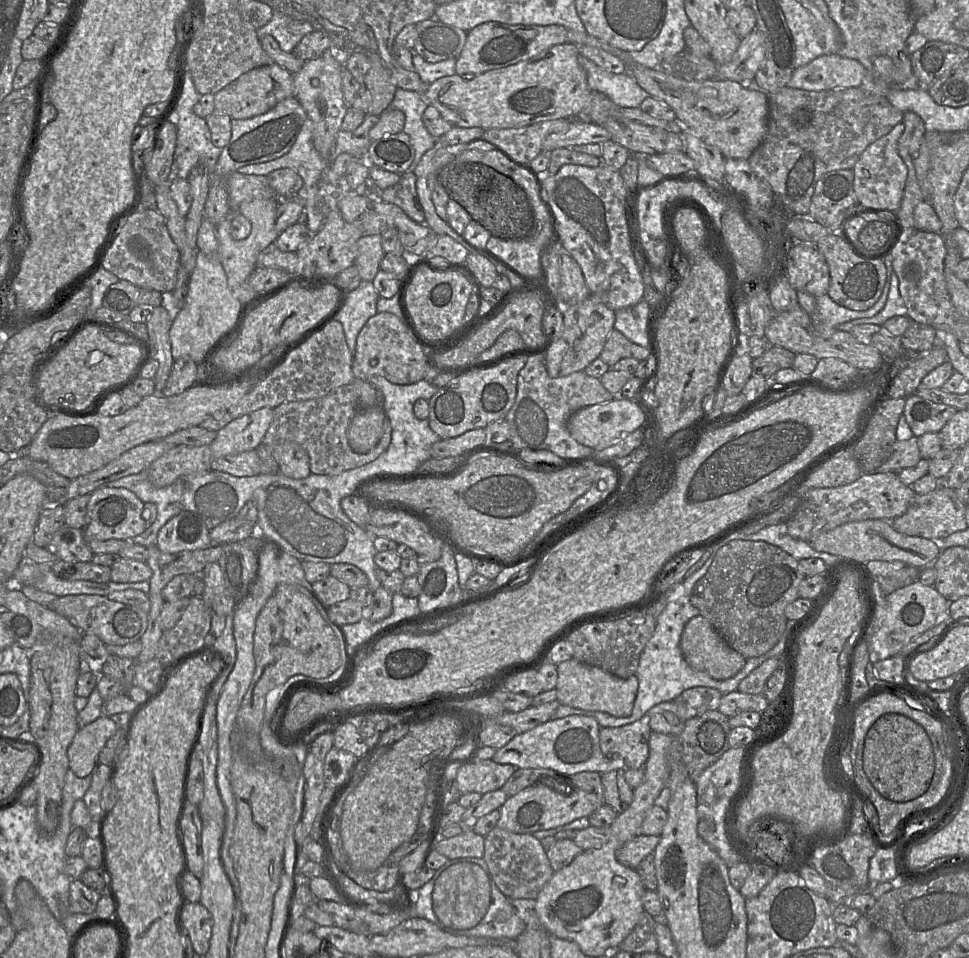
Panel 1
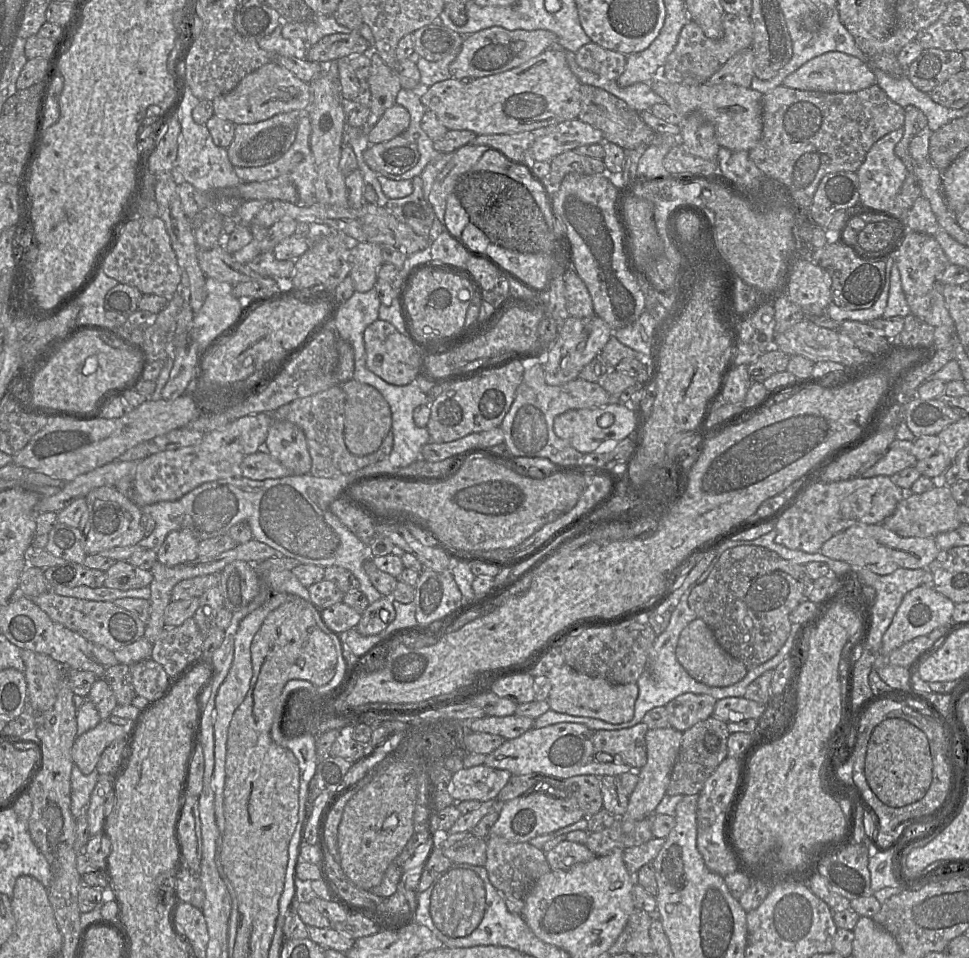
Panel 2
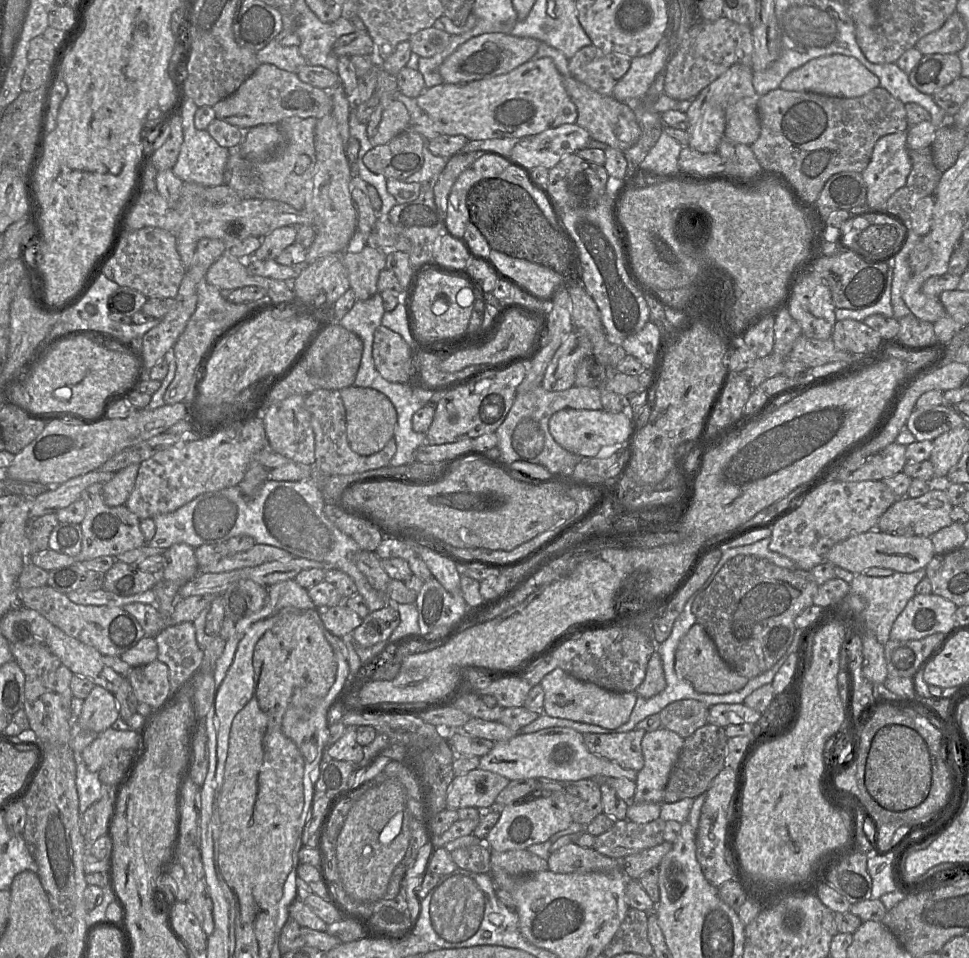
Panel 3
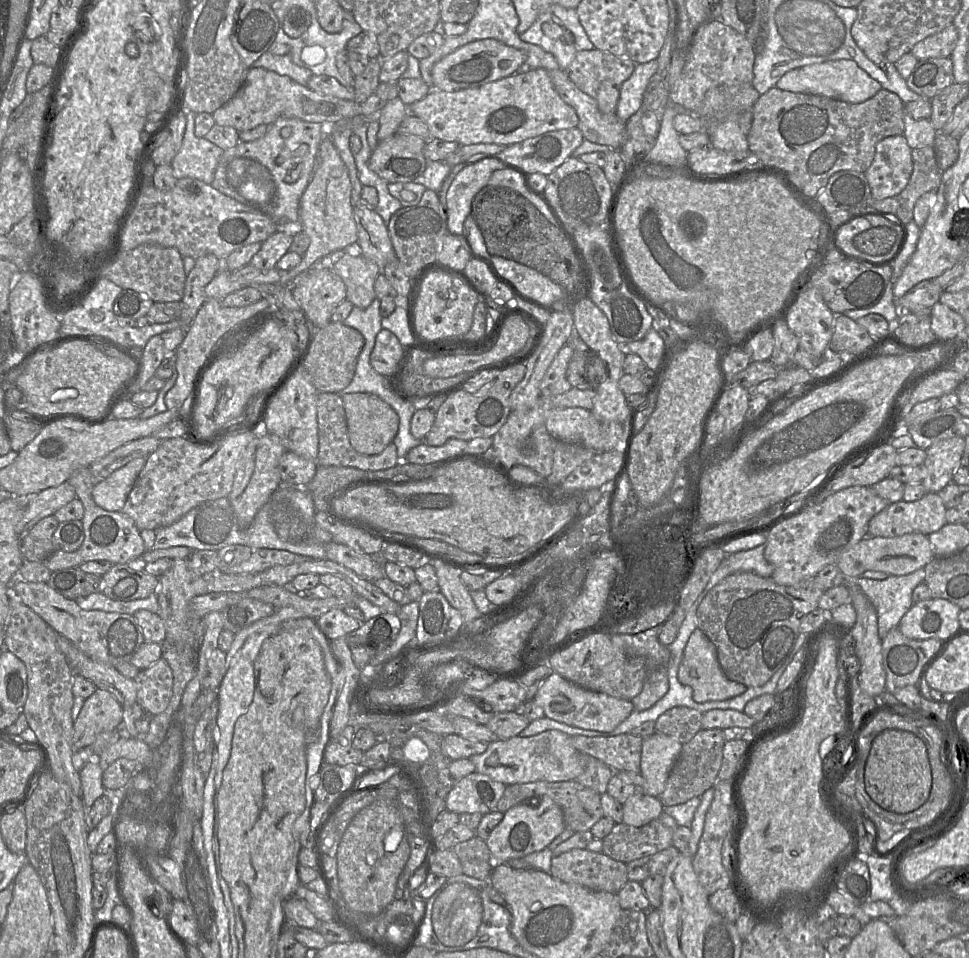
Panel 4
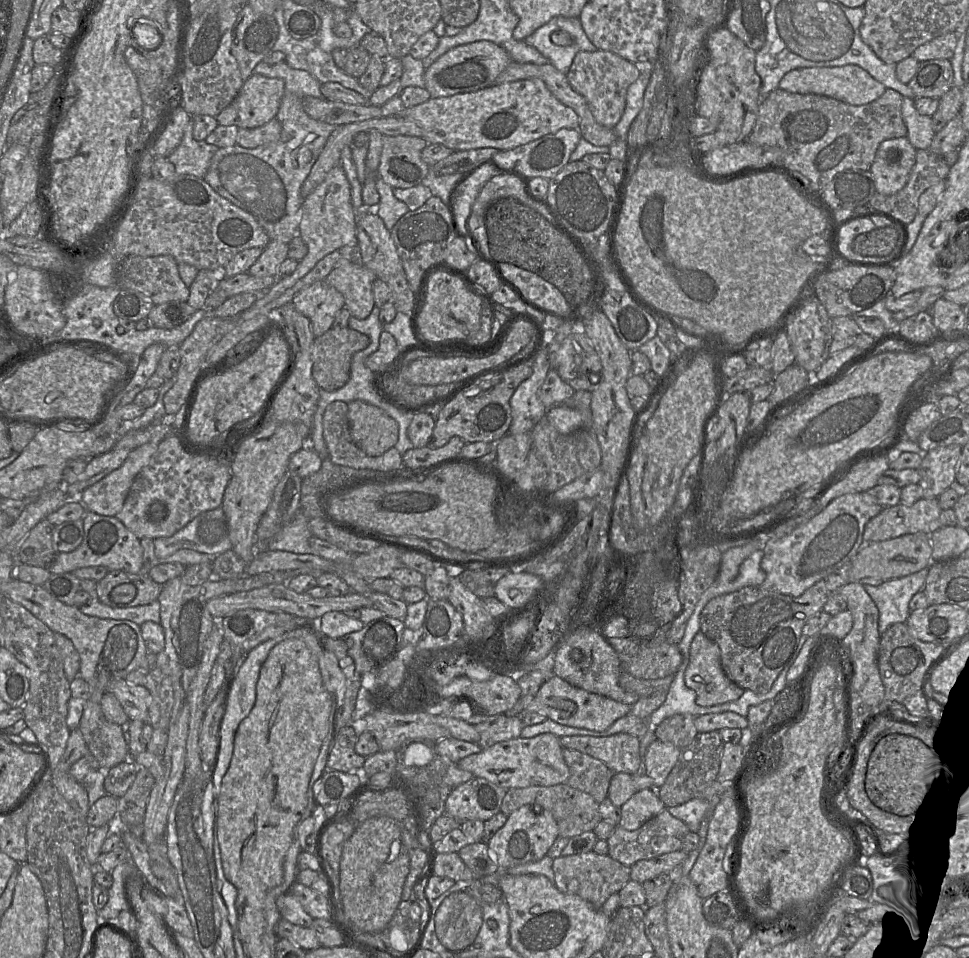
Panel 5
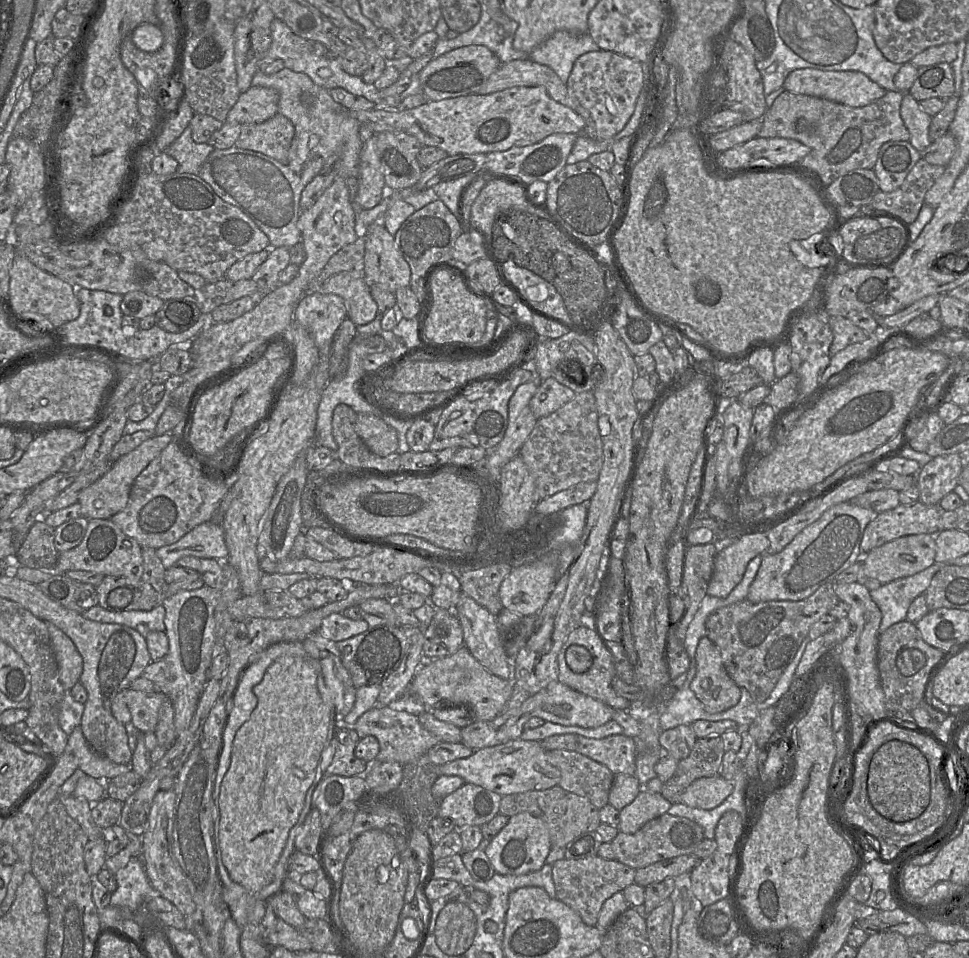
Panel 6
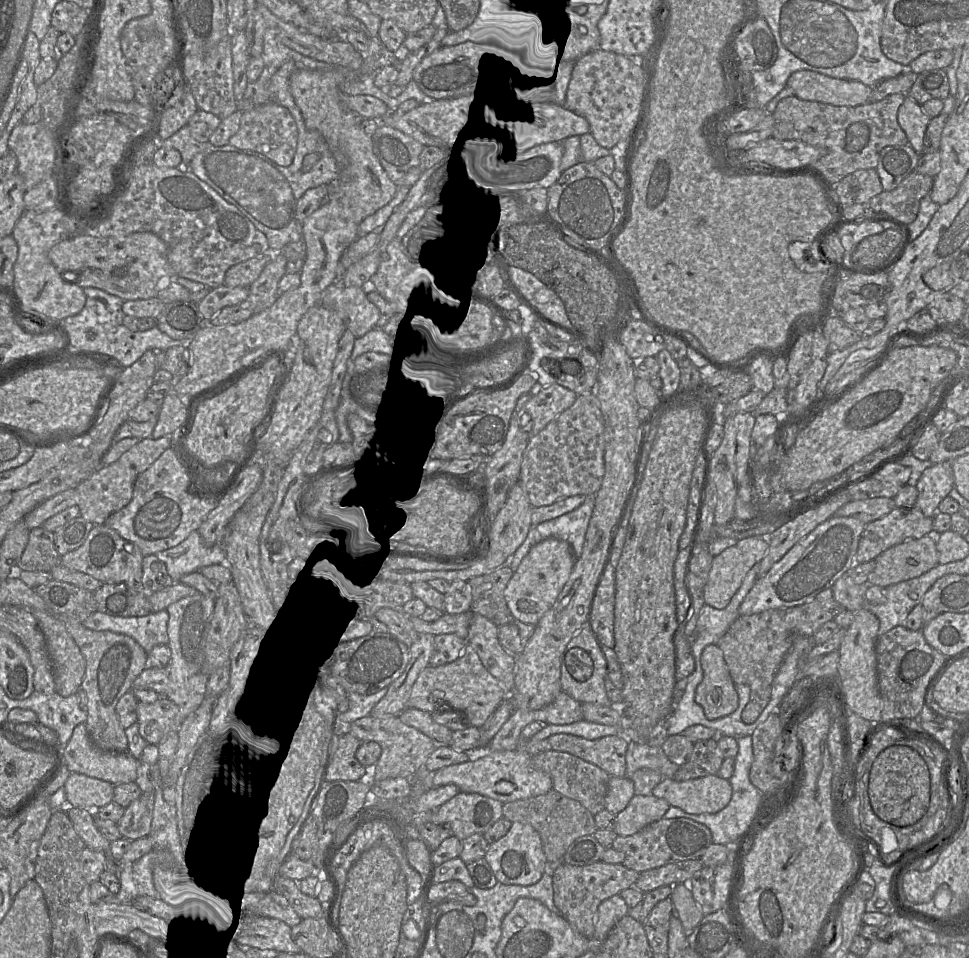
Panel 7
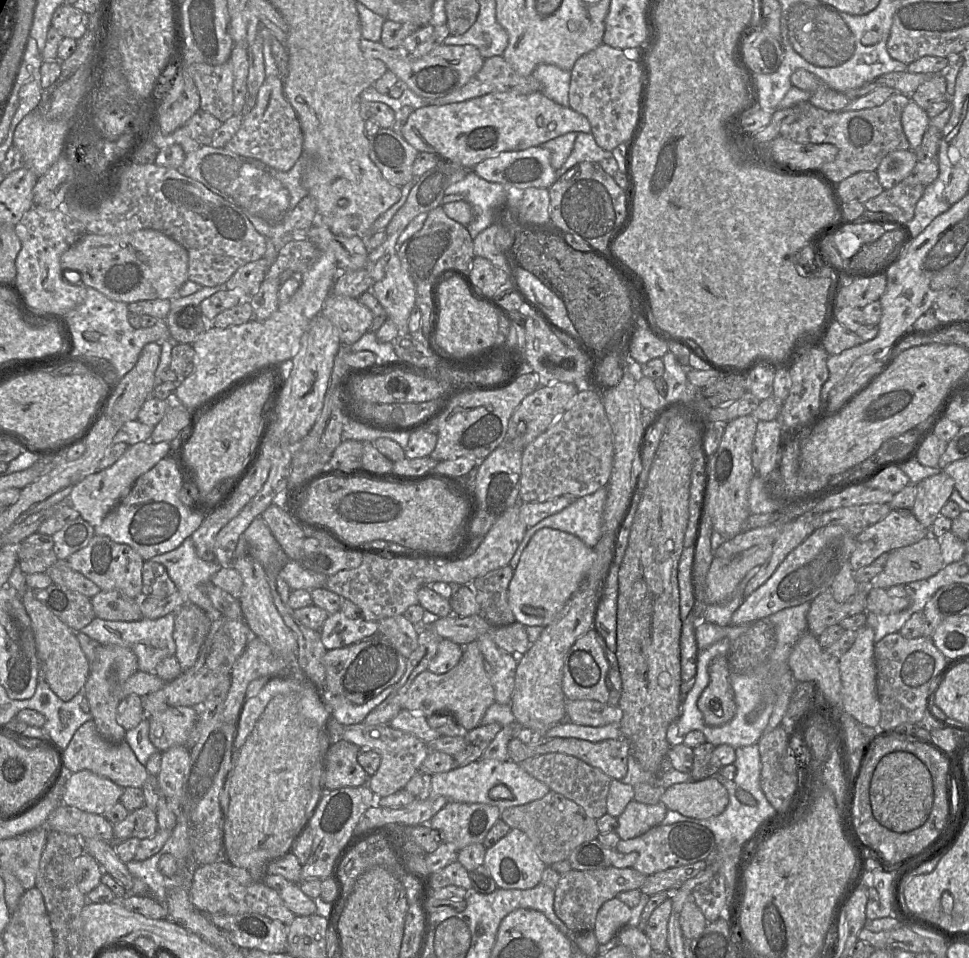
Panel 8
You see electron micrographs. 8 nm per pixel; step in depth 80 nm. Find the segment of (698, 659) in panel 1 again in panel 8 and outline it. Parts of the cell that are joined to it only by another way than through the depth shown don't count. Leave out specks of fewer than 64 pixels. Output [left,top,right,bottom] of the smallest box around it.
[697,657,736,726]

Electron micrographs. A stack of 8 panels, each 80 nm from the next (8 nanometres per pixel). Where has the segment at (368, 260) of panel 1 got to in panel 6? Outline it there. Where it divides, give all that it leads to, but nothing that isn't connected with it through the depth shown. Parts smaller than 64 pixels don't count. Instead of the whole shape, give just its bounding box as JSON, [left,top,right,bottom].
[310,266,378,325]

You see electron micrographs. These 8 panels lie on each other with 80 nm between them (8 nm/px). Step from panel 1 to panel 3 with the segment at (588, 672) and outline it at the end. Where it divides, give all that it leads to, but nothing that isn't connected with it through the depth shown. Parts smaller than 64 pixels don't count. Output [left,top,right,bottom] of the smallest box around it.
[540,667,638,729]

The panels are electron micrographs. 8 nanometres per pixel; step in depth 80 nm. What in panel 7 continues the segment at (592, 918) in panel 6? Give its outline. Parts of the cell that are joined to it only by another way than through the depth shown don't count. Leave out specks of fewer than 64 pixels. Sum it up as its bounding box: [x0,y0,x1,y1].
[553,860,639,939]

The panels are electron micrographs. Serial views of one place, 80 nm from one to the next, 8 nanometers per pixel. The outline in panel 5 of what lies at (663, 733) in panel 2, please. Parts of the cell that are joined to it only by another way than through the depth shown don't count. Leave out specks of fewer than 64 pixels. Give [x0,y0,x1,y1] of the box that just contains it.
[643,740,680,789]

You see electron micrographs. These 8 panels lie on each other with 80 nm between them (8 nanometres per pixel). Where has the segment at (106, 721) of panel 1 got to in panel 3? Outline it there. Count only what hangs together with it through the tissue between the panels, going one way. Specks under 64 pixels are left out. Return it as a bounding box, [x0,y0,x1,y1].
[81,727,145,772]

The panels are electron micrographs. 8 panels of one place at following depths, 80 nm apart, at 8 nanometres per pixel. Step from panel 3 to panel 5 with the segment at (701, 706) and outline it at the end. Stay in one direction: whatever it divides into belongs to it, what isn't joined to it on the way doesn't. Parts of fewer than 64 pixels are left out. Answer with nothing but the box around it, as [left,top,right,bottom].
[655,714,698,749]

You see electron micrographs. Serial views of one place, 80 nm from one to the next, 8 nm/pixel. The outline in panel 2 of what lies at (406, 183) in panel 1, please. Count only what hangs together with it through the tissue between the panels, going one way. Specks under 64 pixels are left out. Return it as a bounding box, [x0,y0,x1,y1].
[386,176,436,238]

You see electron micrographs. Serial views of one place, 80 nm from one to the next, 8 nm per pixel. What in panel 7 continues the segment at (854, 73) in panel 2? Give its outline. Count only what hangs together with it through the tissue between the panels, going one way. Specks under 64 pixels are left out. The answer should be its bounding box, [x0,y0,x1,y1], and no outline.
[787,70,873,106]

